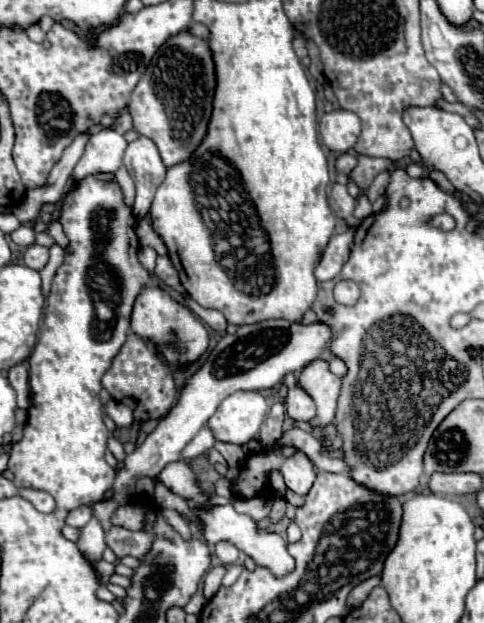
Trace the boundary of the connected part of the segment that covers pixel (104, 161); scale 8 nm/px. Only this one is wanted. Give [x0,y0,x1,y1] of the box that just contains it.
[71,130,125,180]

